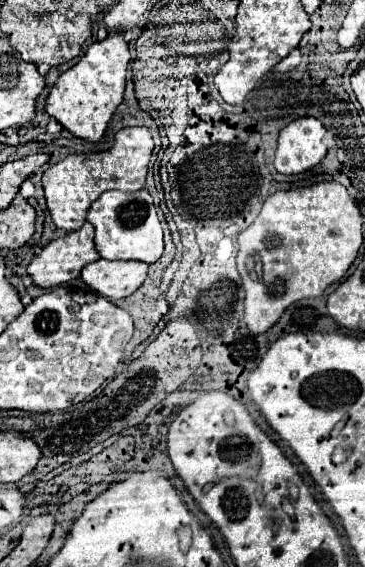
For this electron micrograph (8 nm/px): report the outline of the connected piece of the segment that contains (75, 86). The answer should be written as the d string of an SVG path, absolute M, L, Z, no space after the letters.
M121 33L91 43L85 55L71 69L61 73L53 83L45 101L45 111L49 113L49 117L57 119L69 133L85 141L99 141L111 115L123 101L129 59L129 47Z

